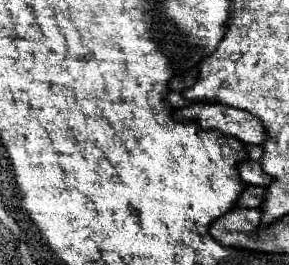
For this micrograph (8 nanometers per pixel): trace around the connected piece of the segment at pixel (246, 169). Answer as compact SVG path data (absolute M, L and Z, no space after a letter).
M246 159L238 165L238 171L240 171L240 177L246 185L260 185L260 187L266 187L272 183L272 177L266 175L264 177L264 171L260 167L258 161L252 161L252 159Z

